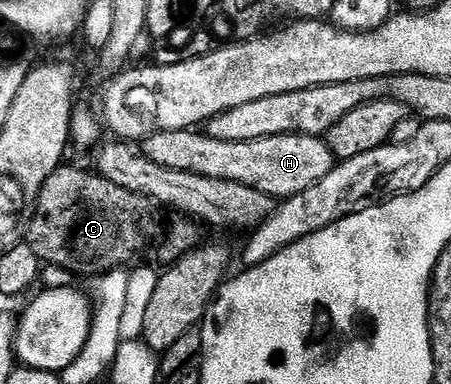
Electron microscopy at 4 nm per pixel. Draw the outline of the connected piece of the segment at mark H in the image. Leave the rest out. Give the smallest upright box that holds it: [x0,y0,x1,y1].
[142,129,336,200]

